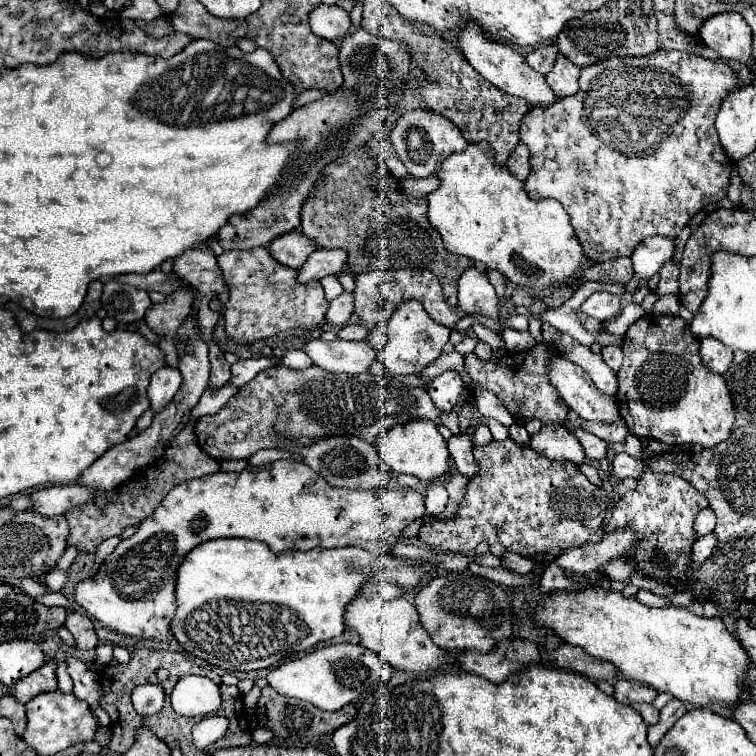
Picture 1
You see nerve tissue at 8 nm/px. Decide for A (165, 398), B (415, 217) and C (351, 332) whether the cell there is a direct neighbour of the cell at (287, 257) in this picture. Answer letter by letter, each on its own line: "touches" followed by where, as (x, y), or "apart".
A: apart
B: touches (307, 238)
C: apart

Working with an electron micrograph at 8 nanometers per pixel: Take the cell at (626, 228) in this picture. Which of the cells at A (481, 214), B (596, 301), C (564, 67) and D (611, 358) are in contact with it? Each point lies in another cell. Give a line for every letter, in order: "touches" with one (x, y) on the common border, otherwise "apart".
A: touches (564, 210)
B: apart
C: touches (577, 85)
D: apart

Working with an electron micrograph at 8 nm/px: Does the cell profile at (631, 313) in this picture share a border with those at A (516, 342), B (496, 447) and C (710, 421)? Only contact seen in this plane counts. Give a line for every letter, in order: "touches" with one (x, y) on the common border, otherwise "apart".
A: apart
B: apart
C: touches (634, 322)

